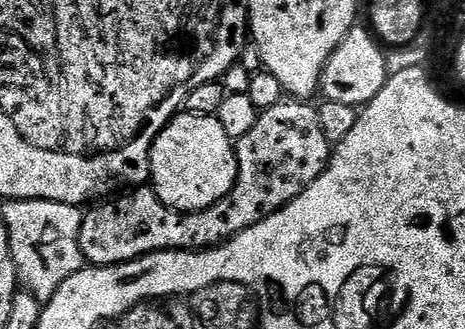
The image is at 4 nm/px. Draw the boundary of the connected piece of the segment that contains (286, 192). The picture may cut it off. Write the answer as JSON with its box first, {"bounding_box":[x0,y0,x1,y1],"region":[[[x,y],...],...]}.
{"bounding_box":[79,99,331,267],"region":[[[282,99],[274,106],[260,110],[255,127],[251,127],[247,135],[236,138],[235,148],[237,178],[231,191],[226,197],[219,199],[219,203],[201,209],[197,213],[181,213],[177,209],[168,209],[157,198],[157,192],[151,187],[137,187],[132,191],[122,192],[116,199],[105,199],[94,204],[88,210],[90,213],[86,212],[82,216],[79,227],[79,247],[82,258],[90,266],[100,267],[122,265],[143,255],[168,249],[213,249],[224,241],[230,241],[239,231],[247,231],[247,227],[255,227],[255,223],[267,219],[272,213],[291,203],[307,186],[315,183],[319,175],[323,175],[331,156],[327,135],[323,135],[323,127],[319,127],[317,105],[305,99]]]}

